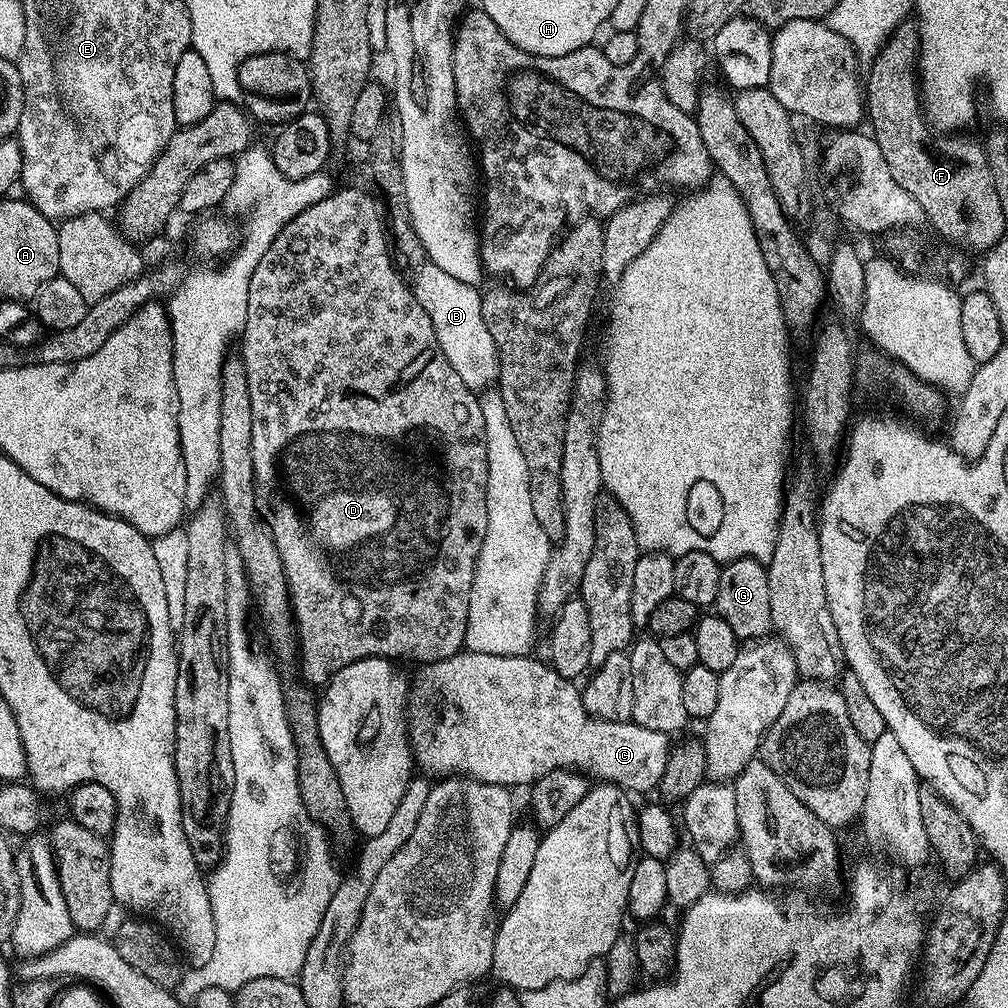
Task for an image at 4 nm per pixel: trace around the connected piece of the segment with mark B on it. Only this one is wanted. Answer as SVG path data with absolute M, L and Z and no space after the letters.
M430 262L419 265L415 272L416 281L411 281L411 290L422 310L430 314L430 322L434 326L438 346L442 354L446 354L446 362L454 366L458 378L466 382L470 391L479 394L491 389L497 383L500 367L494 338L490 338L490 330L486 330L486 322L482 322L481 289L474 284L458 282L458 278L446 274L446 270L438 270L438 266Z

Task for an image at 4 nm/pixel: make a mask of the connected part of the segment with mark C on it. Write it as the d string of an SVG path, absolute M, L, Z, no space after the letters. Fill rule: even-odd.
M462 650L448 660L434 662L436 668L428 664L428 672L419 669L419 682L411 685L408 700L408 736L416 746L427 740L432 743L432 761L428 764L427 775L452 778L459 774L512 790L515 784L531 786L554 770L571 768L593 781L616 784L632 794L648 792L651 788L653 791L666 770L669 733L659 728L638 726L635 722L606 722L594 718L586 710L581 689L573 681L562 678L562 674L552 669L551 663L532 659L531 655L499 656ZM426 680L448 684L432 711L424 704L422 683Z

